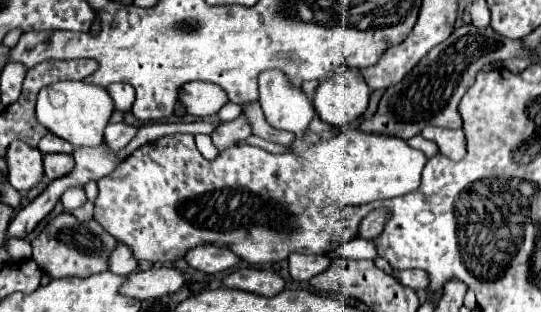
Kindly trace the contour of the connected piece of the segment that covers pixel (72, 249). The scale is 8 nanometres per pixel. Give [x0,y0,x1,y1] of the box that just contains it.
[32,214,116,278]

